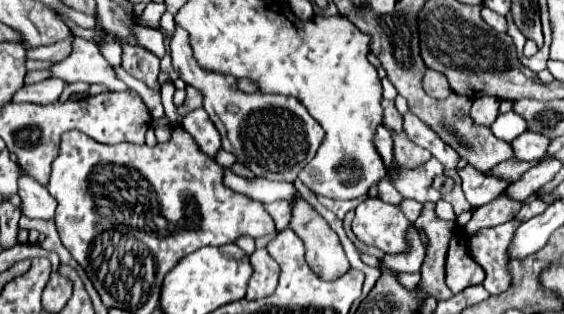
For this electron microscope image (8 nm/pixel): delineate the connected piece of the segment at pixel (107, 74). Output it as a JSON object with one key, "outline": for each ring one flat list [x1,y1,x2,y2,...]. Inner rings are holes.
{"outline":[[75,38,73,52,61,64,53,66,51,72,67,84,81,80,89,84,105,84,109,90,129,90,129,86,113,74,113,68,101,56,99,48,83,38]]}

